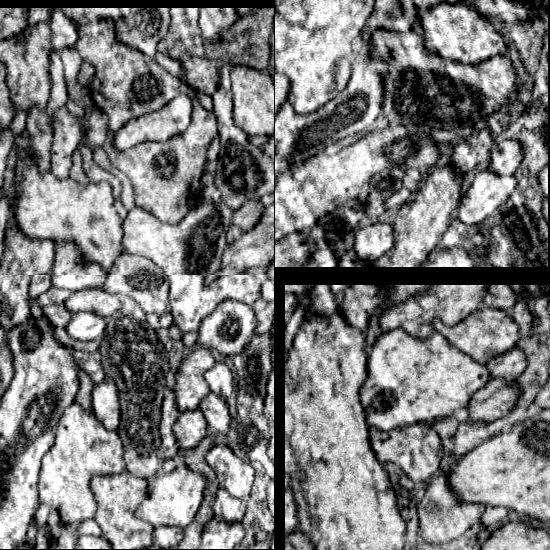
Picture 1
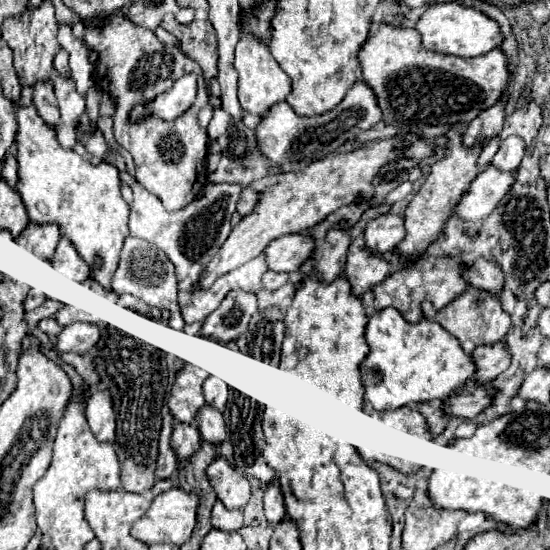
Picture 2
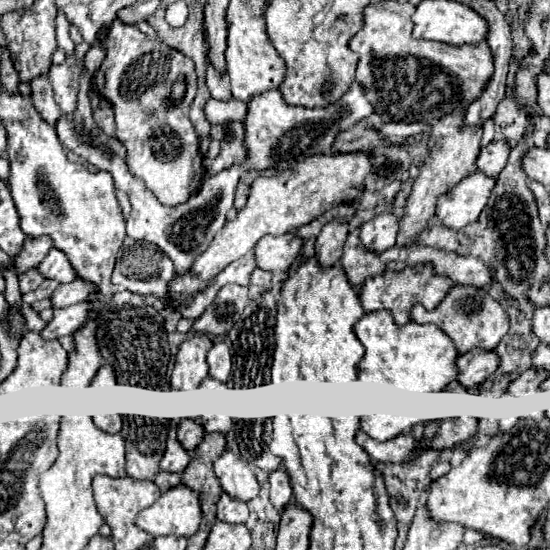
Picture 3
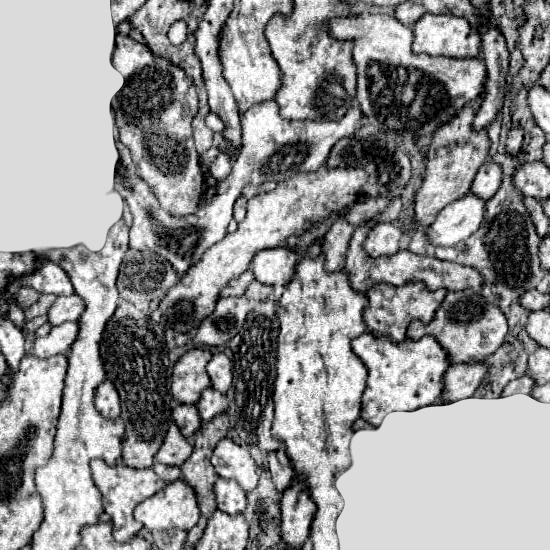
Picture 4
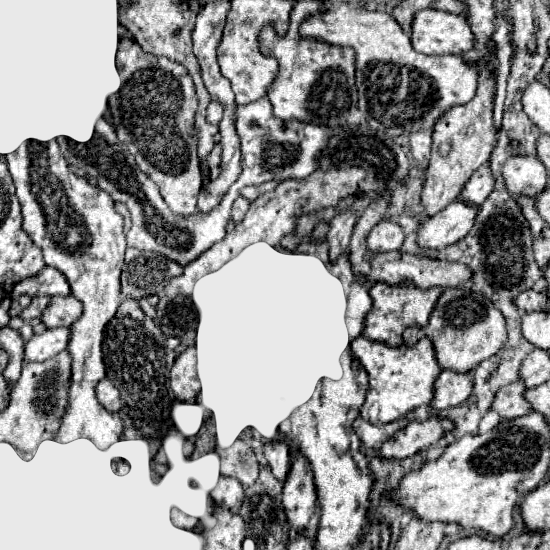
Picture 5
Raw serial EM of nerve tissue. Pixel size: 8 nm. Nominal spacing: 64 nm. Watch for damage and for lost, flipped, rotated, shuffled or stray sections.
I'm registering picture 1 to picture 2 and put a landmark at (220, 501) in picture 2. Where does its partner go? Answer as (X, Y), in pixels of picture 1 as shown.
(223, 485)

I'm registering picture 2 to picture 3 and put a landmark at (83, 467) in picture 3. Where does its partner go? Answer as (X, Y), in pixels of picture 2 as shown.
(75, 475)

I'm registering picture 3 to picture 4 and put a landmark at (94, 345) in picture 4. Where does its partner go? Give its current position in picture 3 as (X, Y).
(93, 330)

